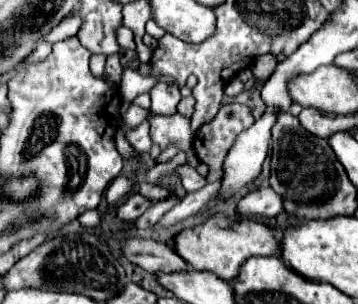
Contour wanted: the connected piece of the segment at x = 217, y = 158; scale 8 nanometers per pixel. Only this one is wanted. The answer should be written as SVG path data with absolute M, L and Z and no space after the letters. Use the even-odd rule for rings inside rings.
M226 103L218 115L206 123L194 137L194 149L202 163L210 167L208 181L216 183L222 179L222 163L236 137L252 125L252 109L240 103Z

